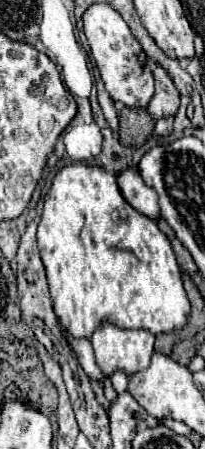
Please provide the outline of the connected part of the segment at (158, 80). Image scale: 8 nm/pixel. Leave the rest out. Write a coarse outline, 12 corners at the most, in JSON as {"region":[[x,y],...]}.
{"region":[[161,66],[155,96],[147,106],[155,120],[175,116],[179,92]]}

